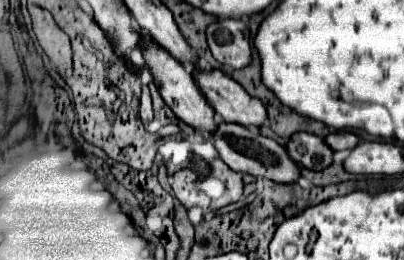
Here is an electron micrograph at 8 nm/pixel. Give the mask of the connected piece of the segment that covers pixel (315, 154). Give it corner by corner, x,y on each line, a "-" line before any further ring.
296,132
286,144
286,152
294,162
310,170
322,170
332,162
332,150
322,138
308,132

